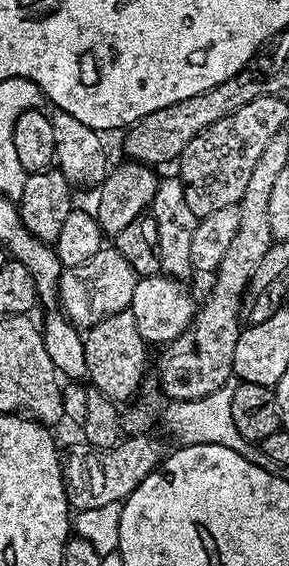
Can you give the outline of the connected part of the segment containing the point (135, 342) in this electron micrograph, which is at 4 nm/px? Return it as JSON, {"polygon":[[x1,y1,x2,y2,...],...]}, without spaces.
{"polygon":[[127,309,104,317,95,327,85,332,86,374,93,390,104,393,104,397,115,401,129,401,138,391,142,376,148,370,146,350,148,344,142,339,136,320]]}

